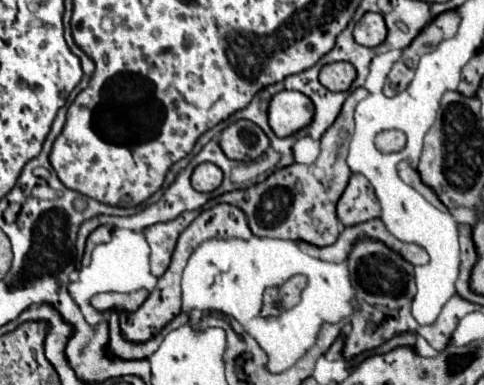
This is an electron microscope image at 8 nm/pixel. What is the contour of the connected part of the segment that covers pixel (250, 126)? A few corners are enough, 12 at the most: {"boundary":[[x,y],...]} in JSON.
{"boundary":[[236,121],[220,135],[234,161],[254,161],[270,141],[252,121]]}

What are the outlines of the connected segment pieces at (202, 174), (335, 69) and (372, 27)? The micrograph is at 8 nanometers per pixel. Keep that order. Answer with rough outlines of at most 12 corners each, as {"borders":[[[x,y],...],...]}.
{"borders":[[[202,163],[192,173],[192,187],[212,193],[224,173],[214,163]],[[346,61],[324,65],[320,83],[348,91],[356,69]],[[366,13],[354,27],[356,43],[378,47],[388,35],[380,13]]]}

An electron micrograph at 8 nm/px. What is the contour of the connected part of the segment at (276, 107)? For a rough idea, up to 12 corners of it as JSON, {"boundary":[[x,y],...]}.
{"boundary":[[280,91],[268,119],[278,137],[312,123],[312,101],[298,91]]}

